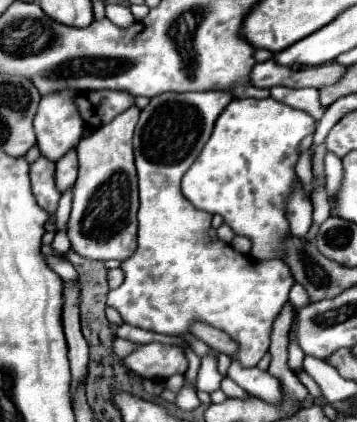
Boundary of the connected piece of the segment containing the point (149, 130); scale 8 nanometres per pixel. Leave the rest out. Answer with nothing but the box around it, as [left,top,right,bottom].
[108,91,294,367]

